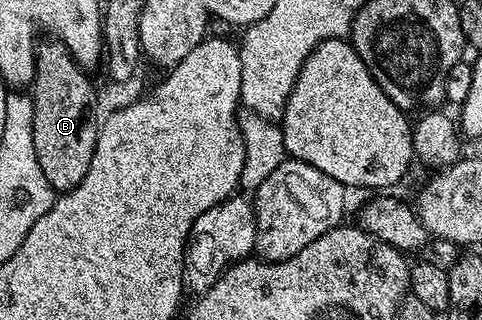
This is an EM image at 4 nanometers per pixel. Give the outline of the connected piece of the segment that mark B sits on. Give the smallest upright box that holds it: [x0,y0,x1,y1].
[30,41,100,193]

